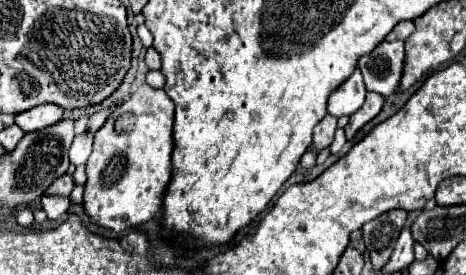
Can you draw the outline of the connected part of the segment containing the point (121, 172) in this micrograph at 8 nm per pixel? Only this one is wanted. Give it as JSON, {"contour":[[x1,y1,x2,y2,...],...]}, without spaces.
{"contour":[[147,84,115,108,93,136,93,152,85,164,87,184,83,208,93,224,121,232,151,220,161,210,161,198,171,176,175,106,163,90]]}

